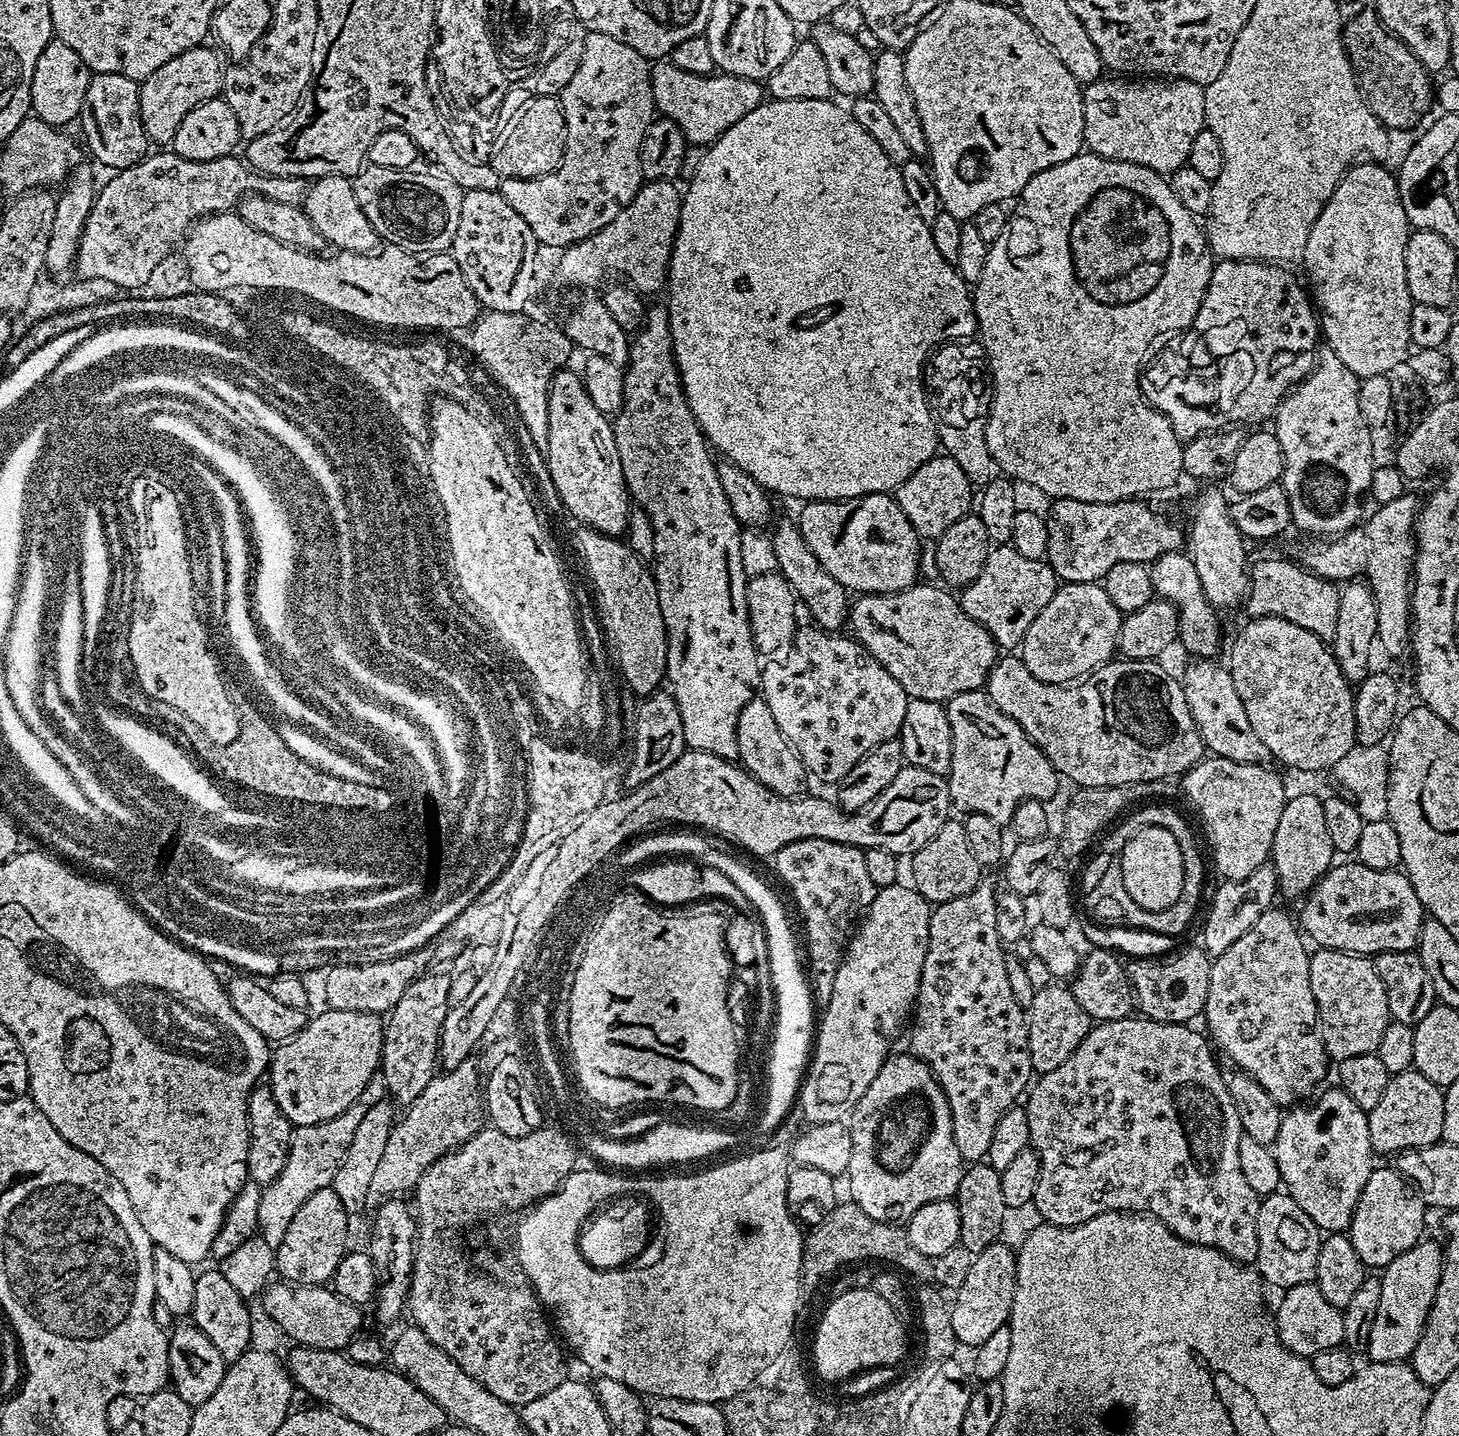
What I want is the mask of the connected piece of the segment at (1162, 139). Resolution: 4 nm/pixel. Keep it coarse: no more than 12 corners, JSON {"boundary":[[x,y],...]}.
{"boundary":[[1101,78],[1087,151],[1161,174],[1188,163],[1204,88]]}

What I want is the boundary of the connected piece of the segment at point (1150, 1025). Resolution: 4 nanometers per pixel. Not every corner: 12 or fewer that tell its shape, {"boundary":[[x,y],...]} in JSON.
{"boundary":[[1089,1027],[1027,1093],[1032,1204],[1251,1265],[1261,1197],[1203,1031]]}

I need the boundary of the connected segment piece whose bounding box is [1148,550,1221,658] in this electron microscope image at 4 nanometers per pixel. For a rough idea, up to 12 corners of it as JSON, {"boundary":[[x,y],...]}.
{"boundary":[[1187,551],[1151,561],[1152,591],[1178,610],[1179,647],[1212,658],[1221,613]]}

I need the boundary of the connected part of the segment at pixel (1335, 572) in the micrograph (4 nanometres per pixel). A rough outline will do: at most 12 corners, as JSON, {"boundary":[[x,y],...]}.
{"boundary":[[1394,498],[1355,527],[1312,538],[1299,563],[1363,578],[1379,647],[1409,651],[1418,500]]}

